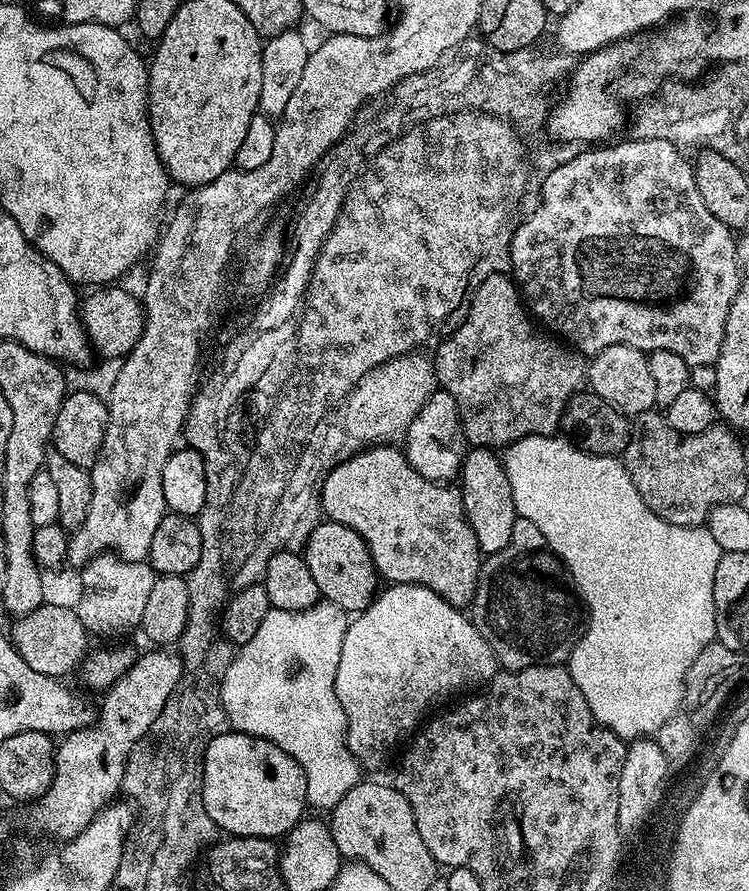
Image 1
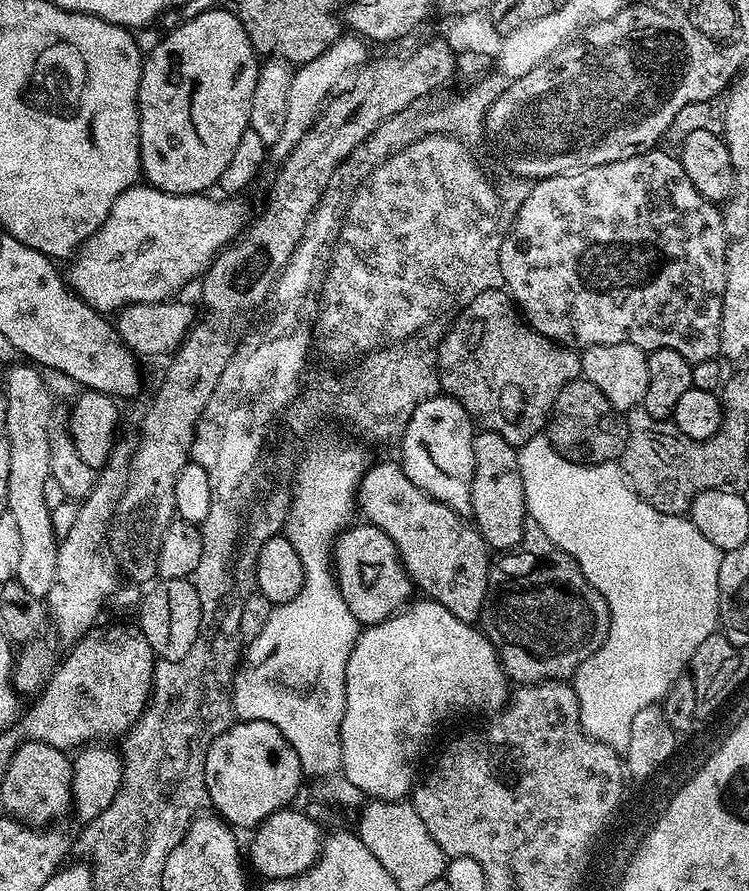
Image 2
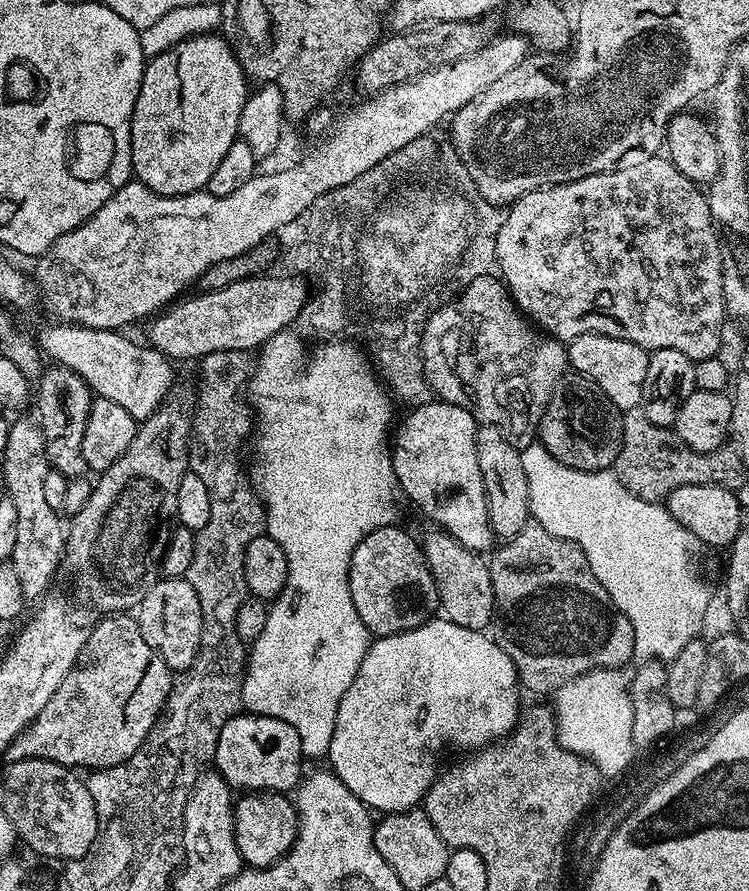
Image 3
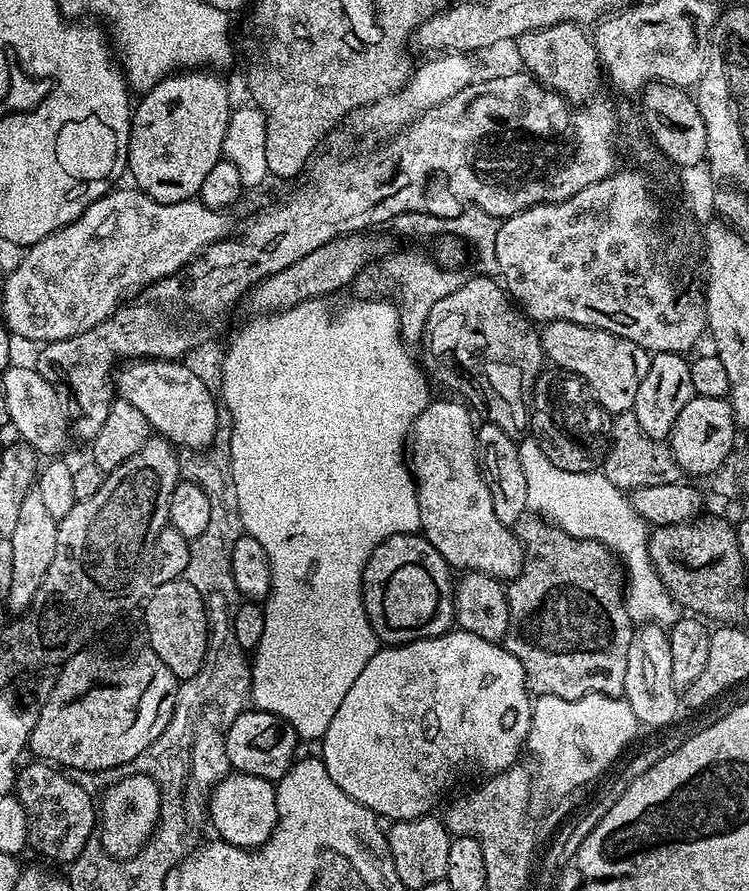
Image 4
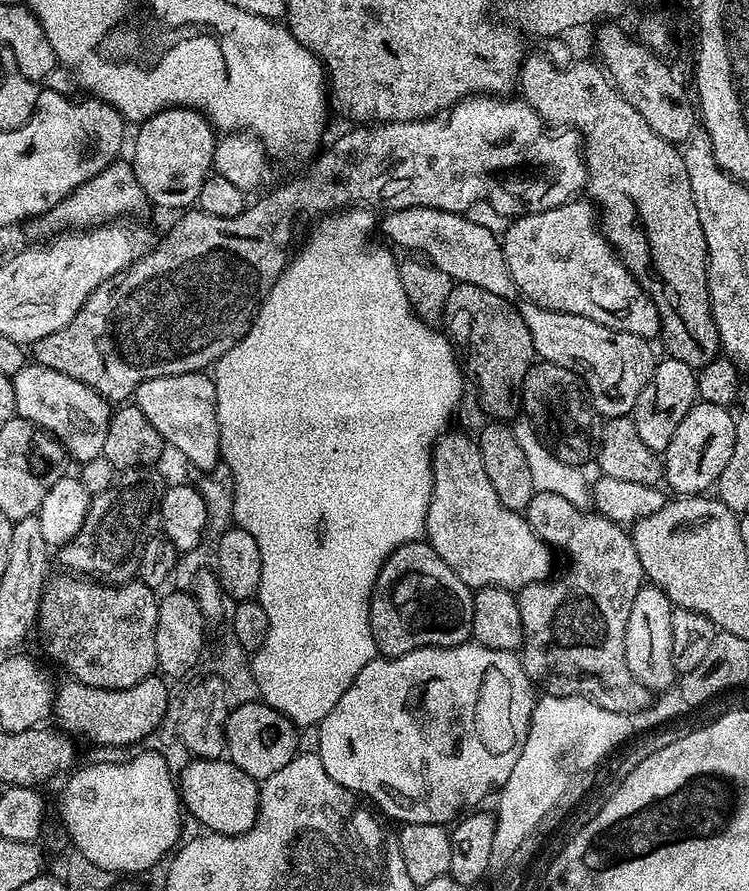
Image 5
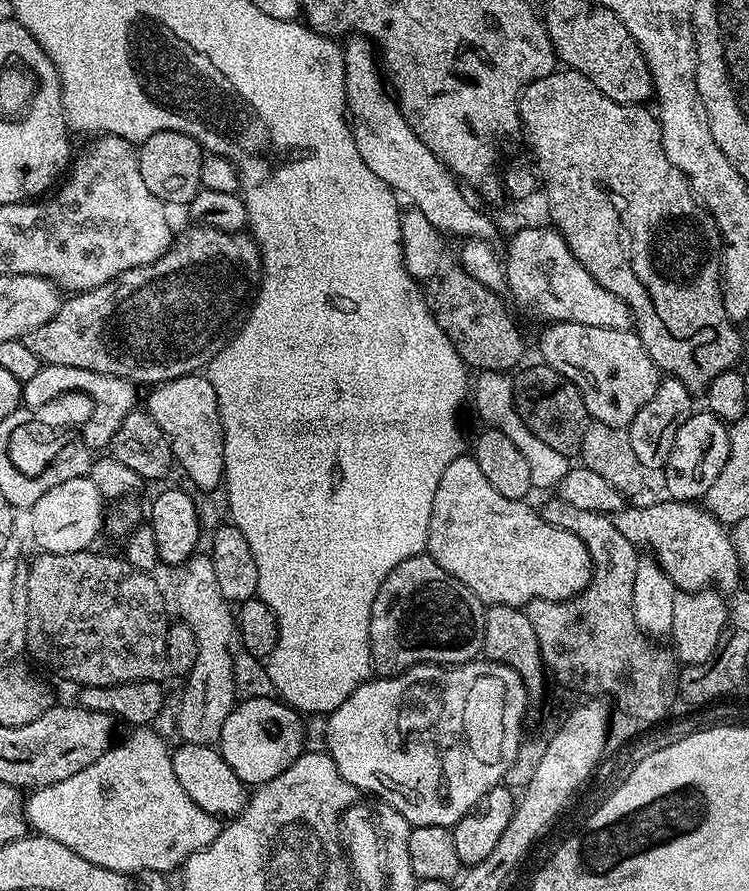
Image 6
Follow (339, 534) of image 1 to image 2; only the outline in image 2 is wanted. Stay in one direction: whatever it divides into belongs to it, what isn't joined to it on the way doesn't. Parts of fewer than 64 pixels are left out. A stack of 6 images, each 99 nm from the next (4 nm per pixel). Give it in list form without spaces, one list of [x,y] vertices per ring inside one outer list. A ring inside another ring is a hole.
[[[356,522],[345,528],[332,545],[331,558],[342,602],[350,606],[350,614],[354,614],[362,626],[389,620],[413,599],[414,585],[400,561],[394,542],[390,542],[388,535],[378,526]]]

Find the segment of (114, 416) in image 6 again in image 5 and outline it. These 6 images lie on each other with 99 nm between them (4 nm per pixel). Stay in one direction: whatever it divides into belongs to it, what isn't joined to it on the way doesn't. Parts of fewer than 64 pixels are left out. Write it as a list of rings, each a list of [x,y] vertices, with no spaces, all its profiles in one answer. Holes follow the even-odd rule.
[[[35,362],[24,363],[22,370],[11,377],[14,406],[21,421],[29,420],[45,432],[51,432],[63,444],[65,453],[77,460],[77,465],[81,466],[102,455],[106,430],[114,411],[109,401],[86,386],[86,382],[78,382],[78,378],[70,378],[70,374],[50,370],[50,366]]]

